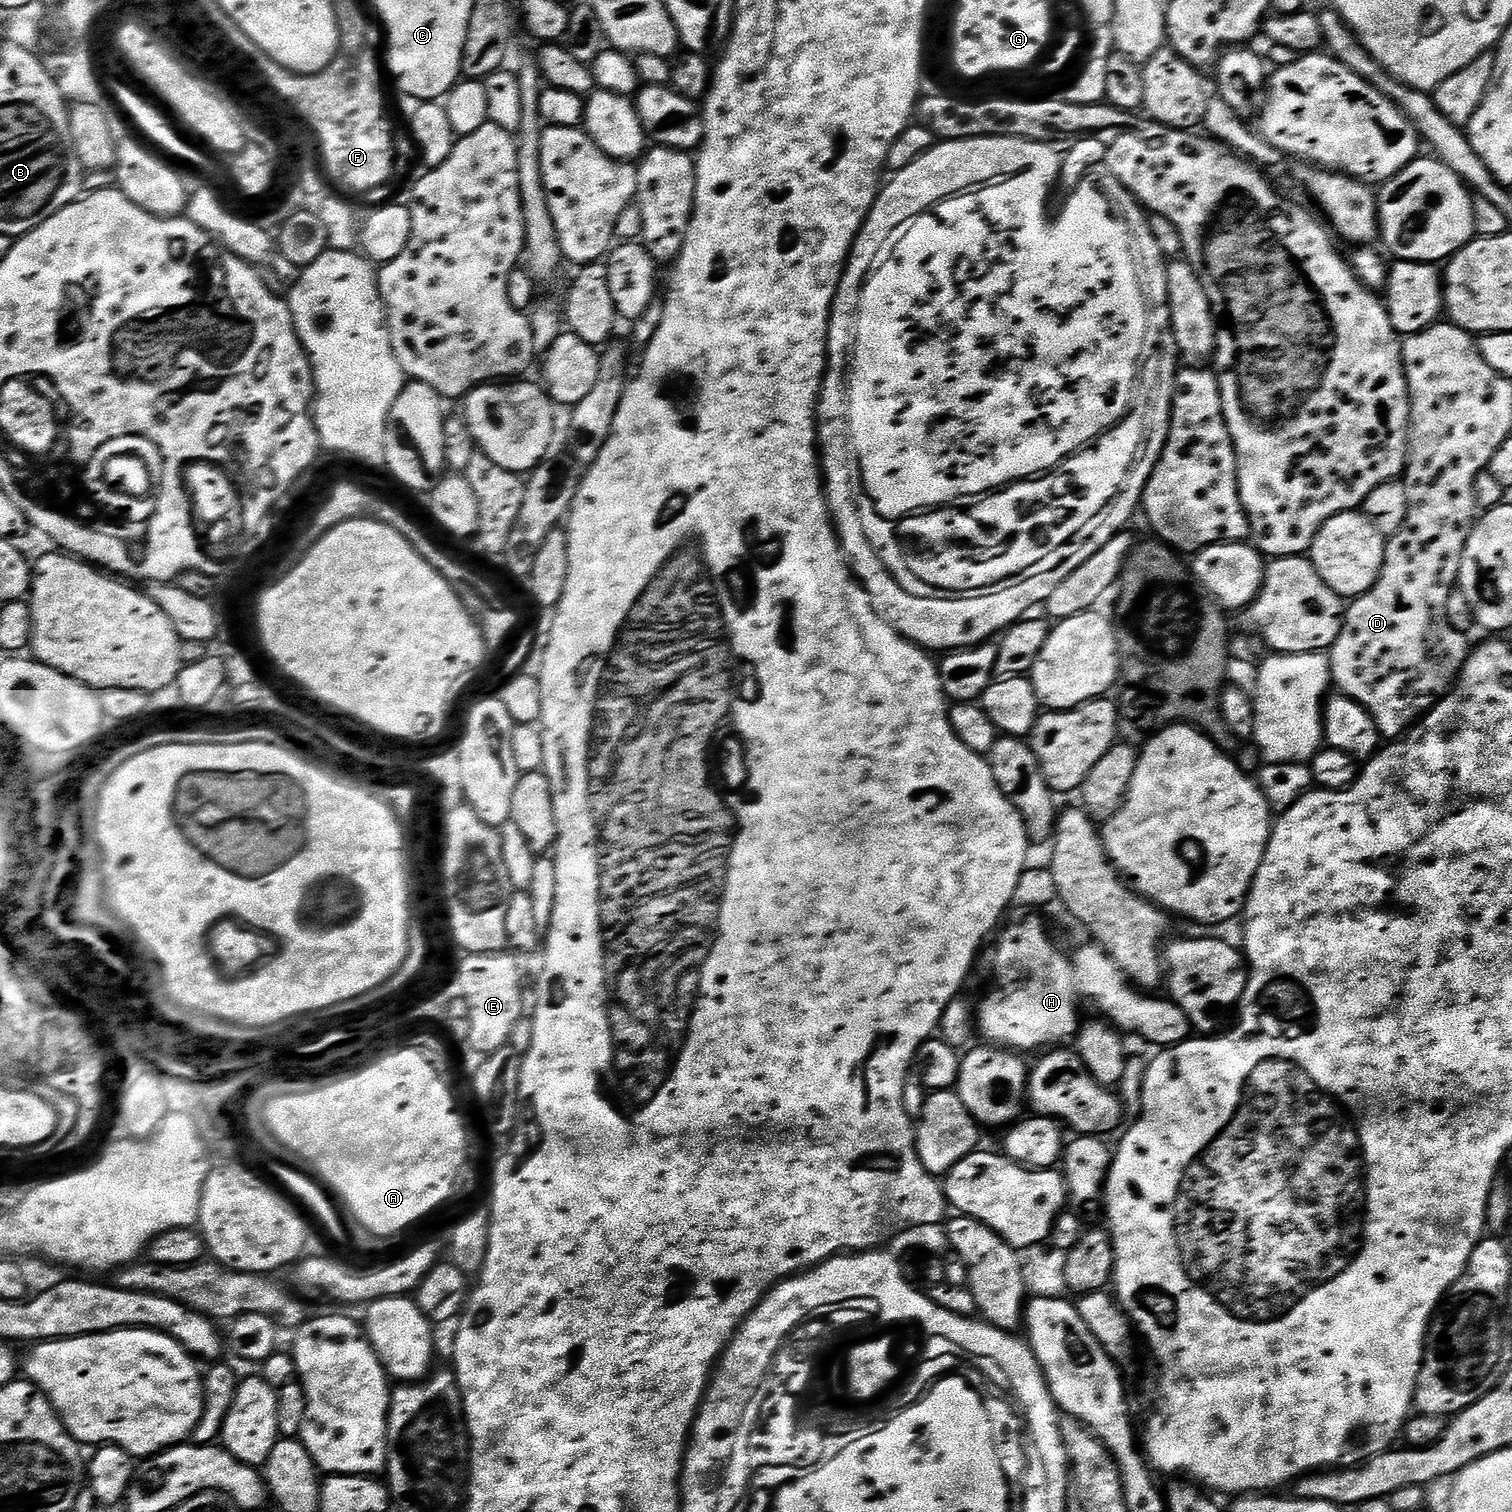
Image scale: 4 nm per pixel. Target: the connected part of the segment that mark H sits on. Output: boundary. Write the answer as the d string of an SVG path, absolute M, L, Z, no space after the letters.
M1024 914L1021 920L1016 920L1008 929L995 937L992 948L992 972L996 975L996 988L988 992L978 1004L978 1032L985 1036L985 1041L996 1046L1003 1046L1009 1050L1019 1050L1028 1054L1031 1048L1043 1049L1045 1046L1060 1046L1063 1040L1071 1041L1080 1031L1082 1017L1080 1007L1084 1003L1093 1004L1099 1015L1107 1023L1115 1026L1121 1033L1133 1032L1141 1036L1148 1044L1157 1044L1157 1049L1175 1048L1183 1044L1193 1035L1194 1029L1190 1018L1173 1002L1171 998L1159 1000L1156 994L1145 994L1141 989L1133 986L1123 970L1116 965L1114 958L1104 953L1103 948L1095 942L1087 942L1071 956L1063 952L1052 941L1048 928L1040 914Z

